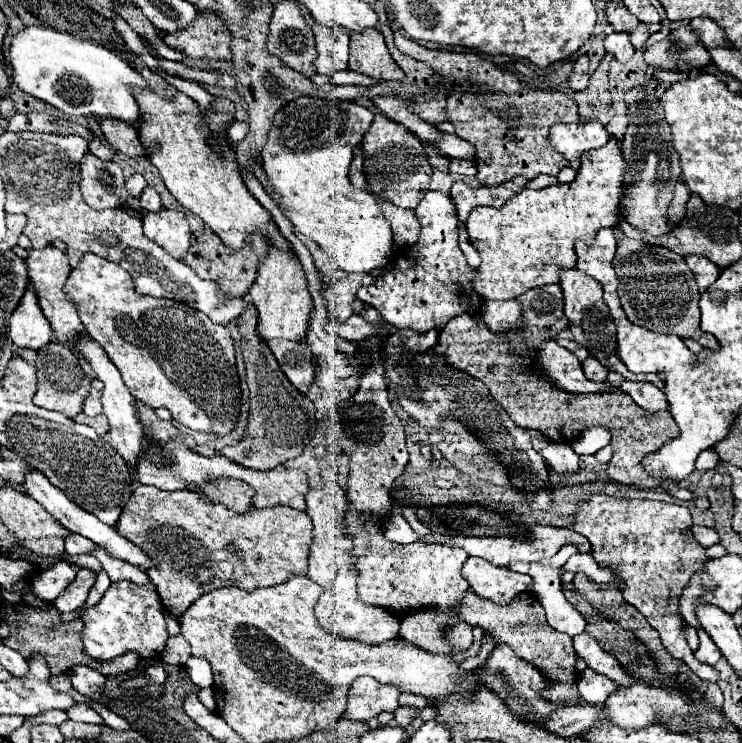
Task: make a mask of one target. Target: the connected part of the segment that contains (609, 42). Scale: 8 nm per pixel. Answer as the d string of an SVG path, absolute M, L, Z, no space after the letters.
M611 33L605 37L605 49L619 61L619 63L627 63L635 49L629 43L629 35L627 33Z

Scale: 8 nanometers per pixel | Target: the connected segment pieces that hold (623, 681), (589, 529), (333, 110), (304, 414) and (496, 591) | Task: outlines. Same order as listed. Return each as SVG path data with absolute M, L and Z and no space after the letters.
M581 633L577 637L573 637L573 647L575 647L575 653L597 673L601 675L607 675L609 679L613 679L615 685L619 687L629 687L635 683L635 679L619 665L619 661L609 655L607 651L603 651L597 641L587 635L587 633Z
M601 493L591 495L589 501L581 503L579 513L573 515L573 529L589 539L599 567L611 569L625 581L621 587L625 603L631 603L639 613L645 615L673 657L683 659L701 679L717 683L719 671L699 663L693 657L693 651L683 637L685 623L677 607L677 599L689 577L709 559L705 555L705 547L693 543L693 539L687 535L691 525L691 513L683 505L647 499L615 499Z
M299 97L287 103L275 117L269 129L269 139L261 153L261 165L271 187L281 193L281 209L293 223L297 231L311 237L323 251L347 273L369 273L373 269L387 267L393 253L391 227L387 219L377 209L375 199L369 191L353 189L349 181L349 167L353 161L353 151L361 143L363 135L369 131L373 113L357 105L355 101L329 101L315 97Z
M251 303L237 319L237 327L241 333L241 349L247 367L251 411L249 411L249 425L243 441L239 441L233 447L225 447L221 455L251 469L275 469L285 461L299 457L305 445L309 445L309 441L315 437L315 429L317 429L315 405L301 391L293 387L293 383L281 371L269 345L261 341L257 331L257 311Z
M469 557L461 569L461 575L469 583L473 593L499 605L509 603L513 595L529 591L533 585L533 579L529 575L493 567L481 557Z

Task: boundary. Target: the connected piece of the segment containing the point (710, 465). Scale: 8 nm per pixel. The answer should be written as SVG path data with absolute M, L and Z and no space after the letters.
M713 449L701 451L699 457L697 457L697 461L695 461L695 469L699 469L699 471L715 469L715 467L717 467L717 461L719 461L719 457L717 457L717 453L715 453Z

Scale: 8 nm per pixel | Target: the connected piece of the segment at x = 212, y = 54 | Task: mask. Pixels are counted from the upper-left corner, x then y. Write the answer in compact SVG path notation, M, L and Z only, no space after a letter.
M213 9L201 11L189 27L167 33L163 41L195 59L231 59L231 33Z

